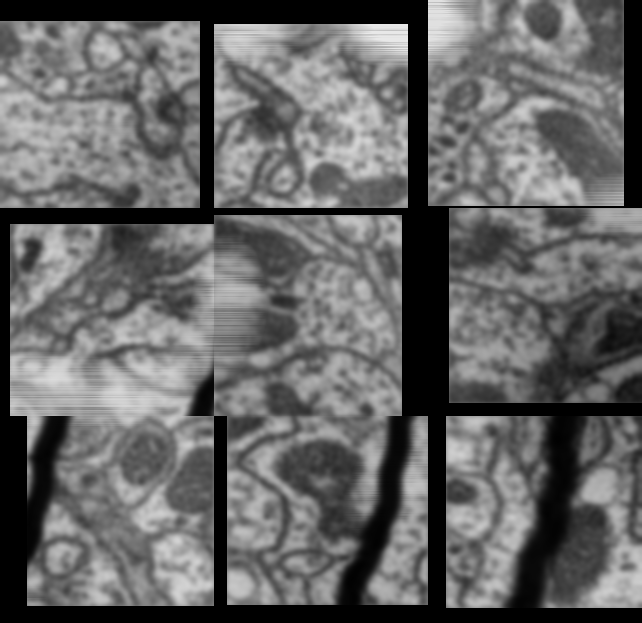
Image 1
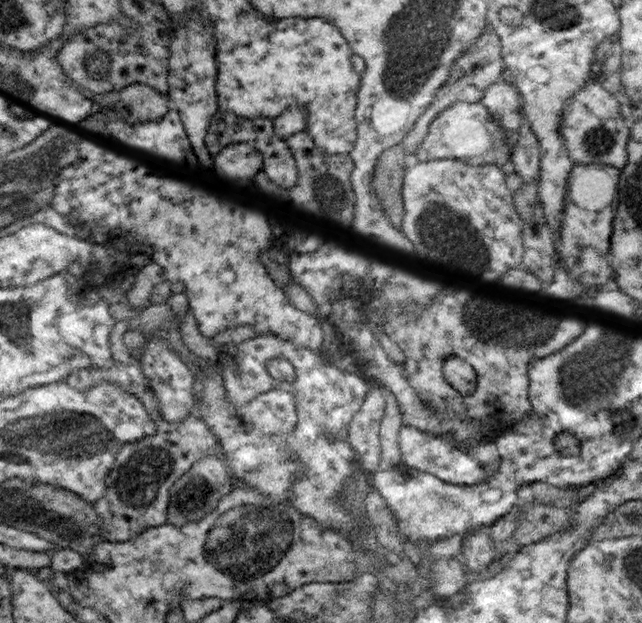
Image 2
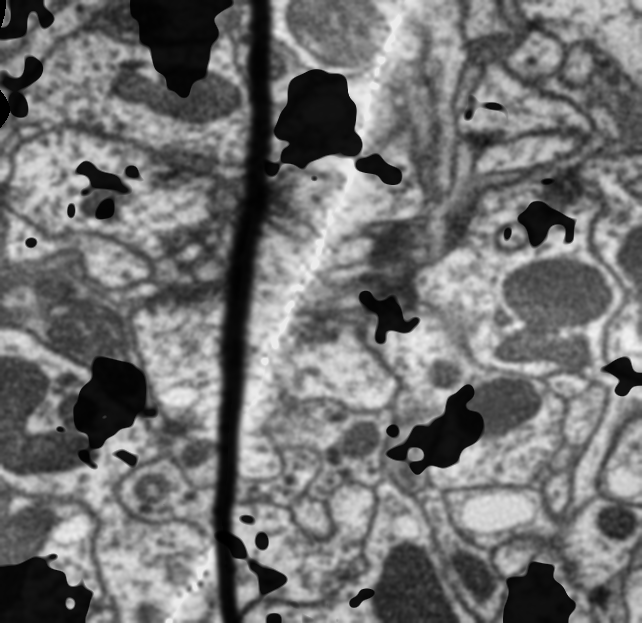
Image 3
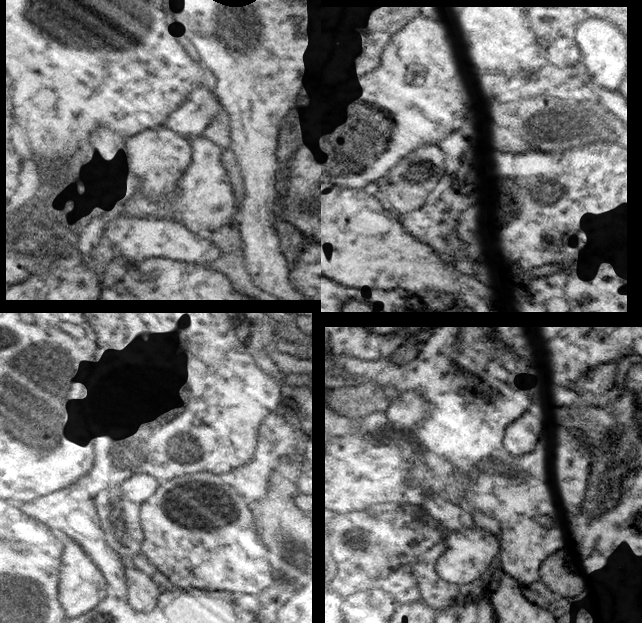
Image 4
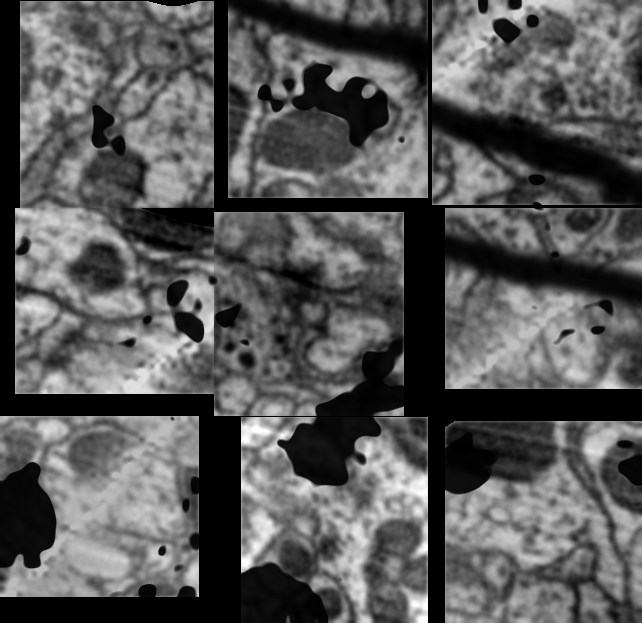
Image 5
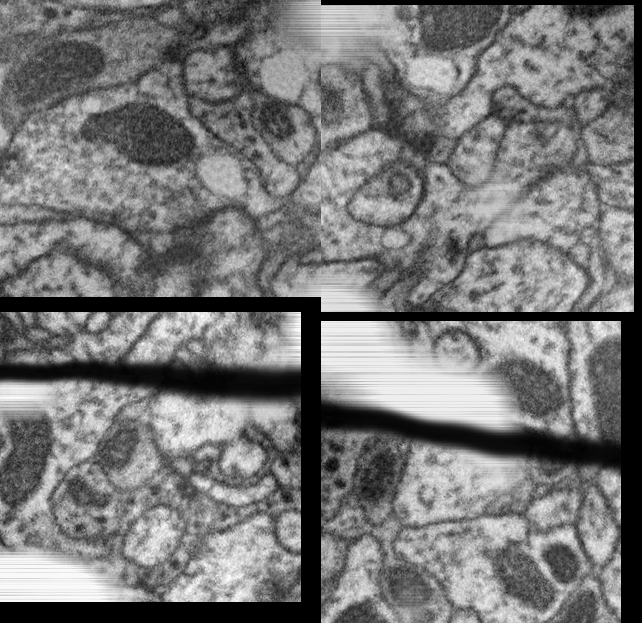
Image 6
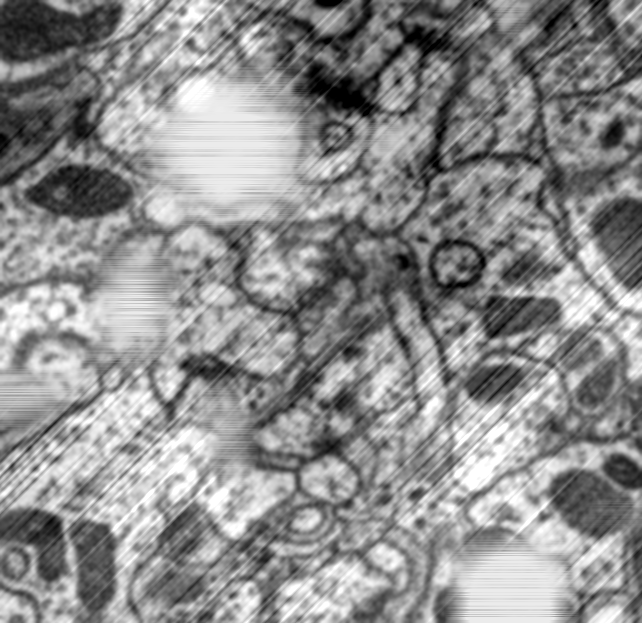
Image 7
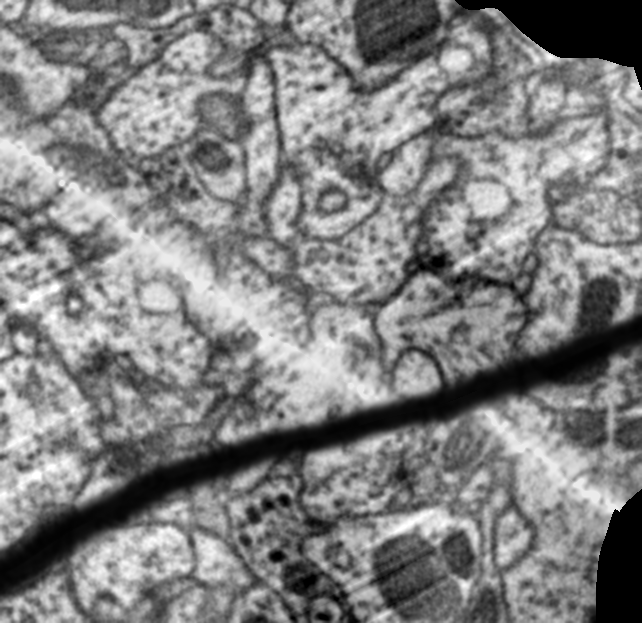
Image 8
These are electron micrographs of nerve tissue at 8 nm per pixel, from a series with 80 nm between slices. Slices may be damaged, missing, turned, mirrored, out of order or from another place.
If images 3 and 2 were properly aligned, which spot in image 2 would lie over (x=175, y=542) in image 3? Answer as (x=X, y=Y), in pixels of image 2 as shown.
(x=131, y=20)

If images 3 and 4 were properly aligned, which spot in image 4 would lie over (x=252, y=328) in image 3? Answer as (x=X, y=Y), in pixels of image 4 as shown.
(x=464, y=441)

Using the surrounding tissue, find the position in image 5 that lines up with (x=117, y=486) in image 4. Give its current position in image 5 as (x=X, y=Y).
(x=27, y=428)

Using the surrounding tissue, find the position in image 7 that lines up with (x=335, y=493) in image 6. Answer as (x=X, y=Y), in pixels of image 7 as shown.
(x=392, y=488)

